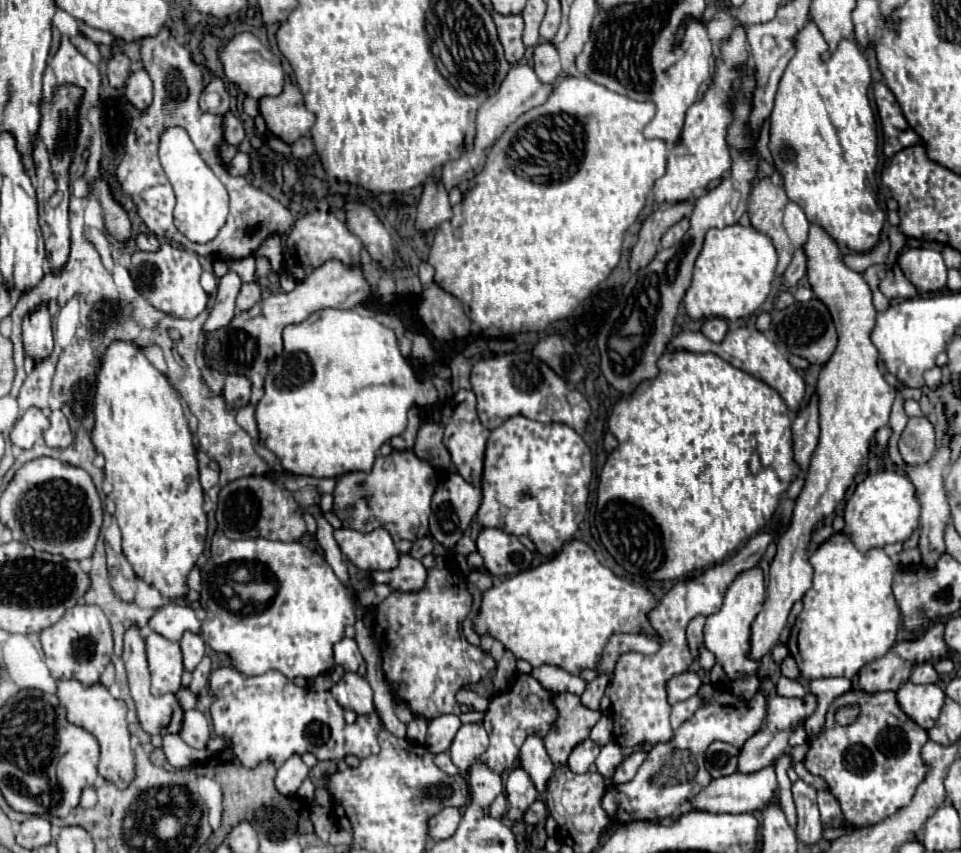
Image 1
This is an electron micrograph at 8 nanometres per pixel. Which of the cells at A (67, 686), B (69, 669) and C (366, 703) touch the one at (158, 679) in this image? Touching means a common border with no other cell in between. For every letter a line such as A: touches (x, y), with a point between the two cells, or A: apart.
A: apart
B: apart
C: apart

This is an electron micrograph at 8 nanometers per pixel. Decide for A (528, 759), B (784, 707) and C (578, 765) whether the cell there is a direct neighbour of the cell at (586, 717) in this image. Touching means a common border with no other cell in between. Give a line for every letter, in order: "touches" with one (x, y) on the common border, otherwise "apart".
A: touches (547, 752)
B: apart
C: touches (574, 747)

